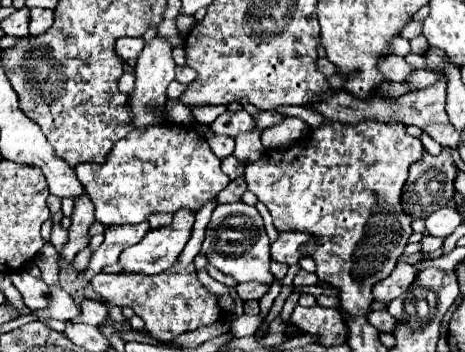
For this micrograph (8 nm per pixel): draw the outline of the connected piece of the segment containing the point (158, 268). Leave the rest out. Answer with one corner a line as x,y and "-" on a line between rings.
176,211
170,225
156,229
156,231
148,231
146,237
138,245
128,247
120,255
120,263
124,267
124,273
144,273
144,275
152,277
152,275
162,273
164,269
172,267
178,261
178,255
182,253
184,245
190,239
190,233
194,227
194,215
196,215
196,211

